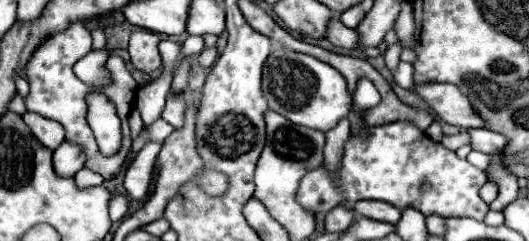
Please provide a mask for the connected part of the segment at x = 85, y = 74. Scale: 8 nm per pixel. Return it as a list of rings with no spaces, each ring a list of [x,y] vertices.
[[[101,48],[97,52],[89,52],[85,58],[81,58],[73,70],[77,74],[77,78],[93,88],[105,88],[113,82],[111,72],[105,68],[105,62],[109,58],[109,50]]]

